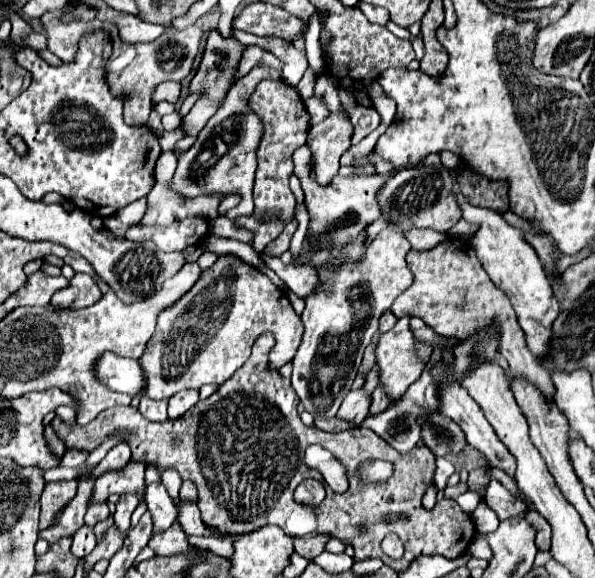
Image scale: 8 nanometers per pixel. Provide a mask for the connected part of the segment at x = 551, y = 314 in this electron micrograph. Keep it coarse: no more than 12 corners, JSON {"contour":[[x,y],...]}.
{"contour":[[461,203],[471,245],[509,295],[533,355],[545,355],[559,301],[523,233]]}

